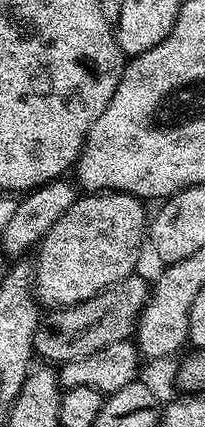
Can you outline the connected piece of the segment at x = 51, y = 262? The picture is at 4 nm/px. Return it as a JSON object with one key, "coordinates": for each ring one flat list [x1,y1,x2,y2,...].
{"coordinates":[[93,192,90,194,80,195,73,202,73,206,69,206,69,210,65,210,65,214,61,214,61,218,57,218,57,222,53,222,53,226,45,233,43,239,37,245,37,253,39,252,39,260,35,264,35,299,39,301,44,309,54,310,56,308,68,308,74,304,85,302,89,298,93,298,97,294,101,294,109,286,113,286,117,282,121,282,127,276,132,275,136,271,135,268,139,264,139,251,142,250,143,244,145,248,145,233,149,228,149,212,145,209,144,201,137,196,130,196,124,192]]}

